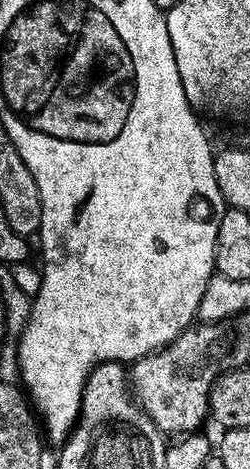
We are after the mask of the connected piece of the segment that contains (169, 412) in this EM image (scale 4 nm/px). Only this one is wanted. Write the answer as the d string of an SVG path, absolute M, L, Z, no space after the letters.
M213 323L193 324L174 339L169 346L139 358L130 366L130 385L144 410L154 420L158 429L168 436L183 436L196 432L209 417L208 398L221 367L200 366L200 330L208 334L214 330Z

